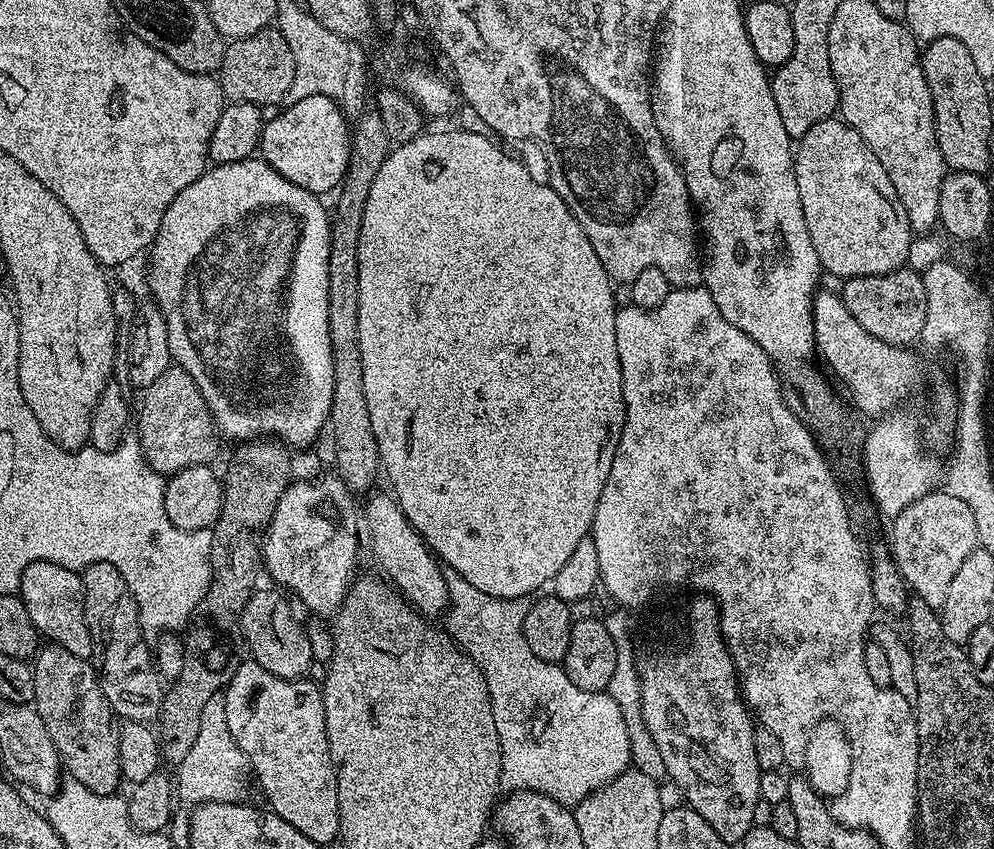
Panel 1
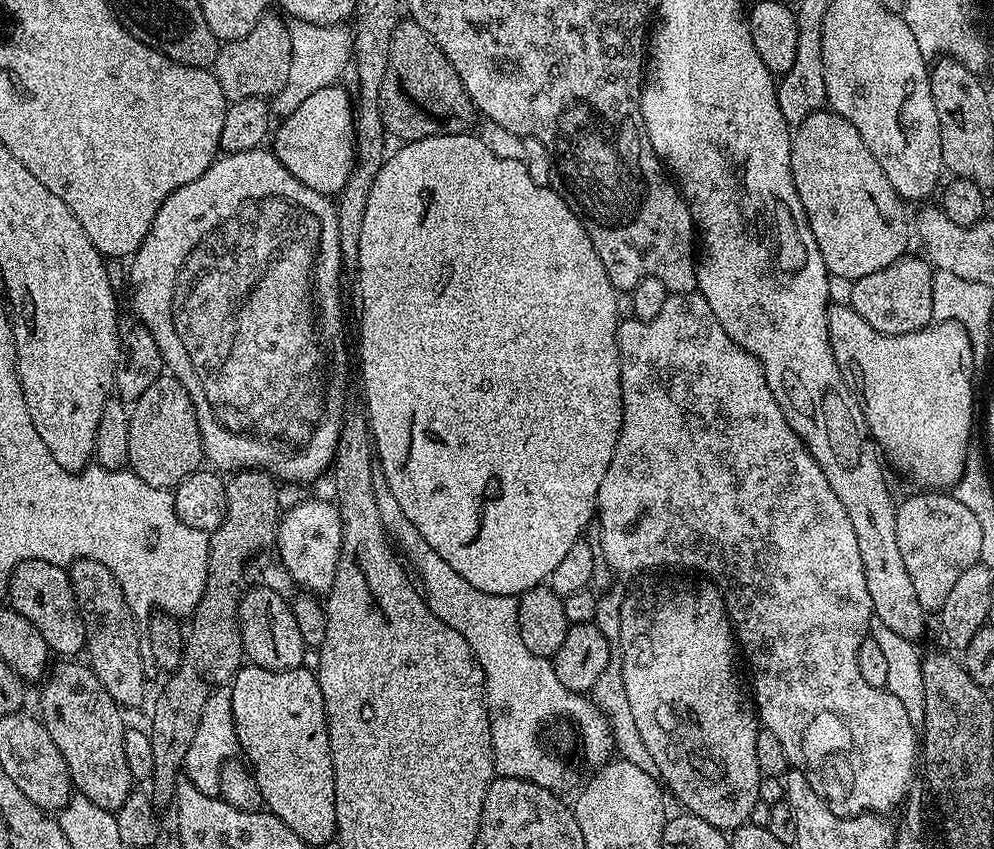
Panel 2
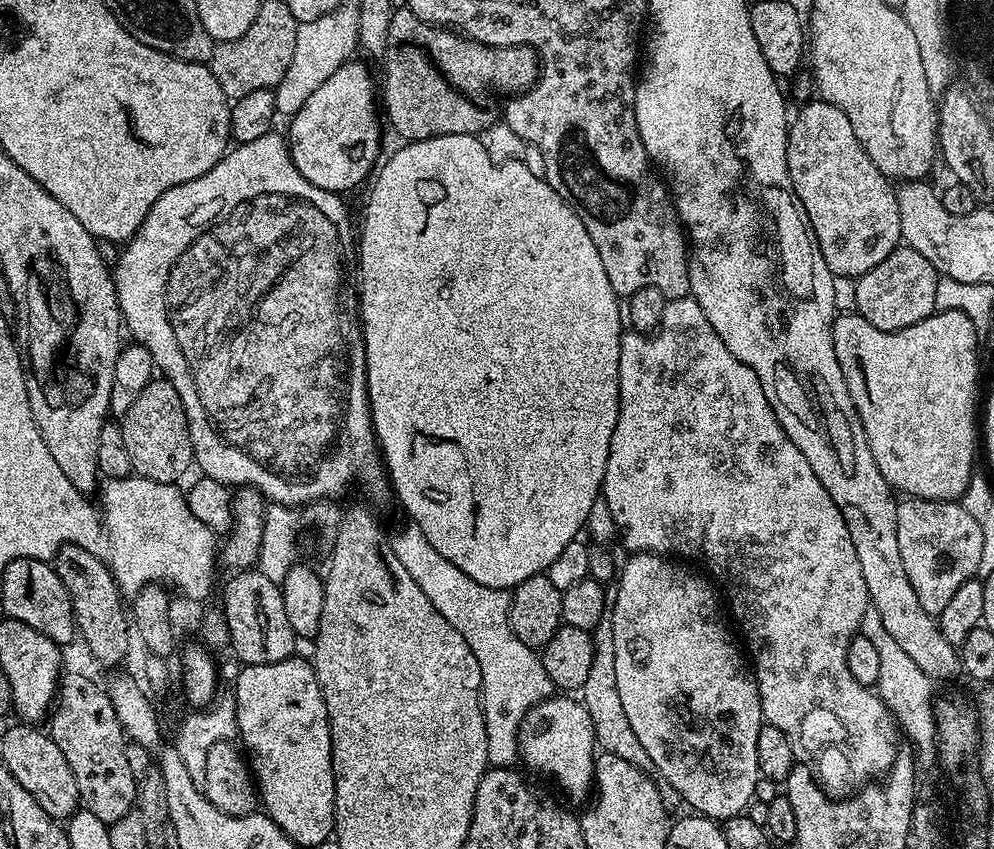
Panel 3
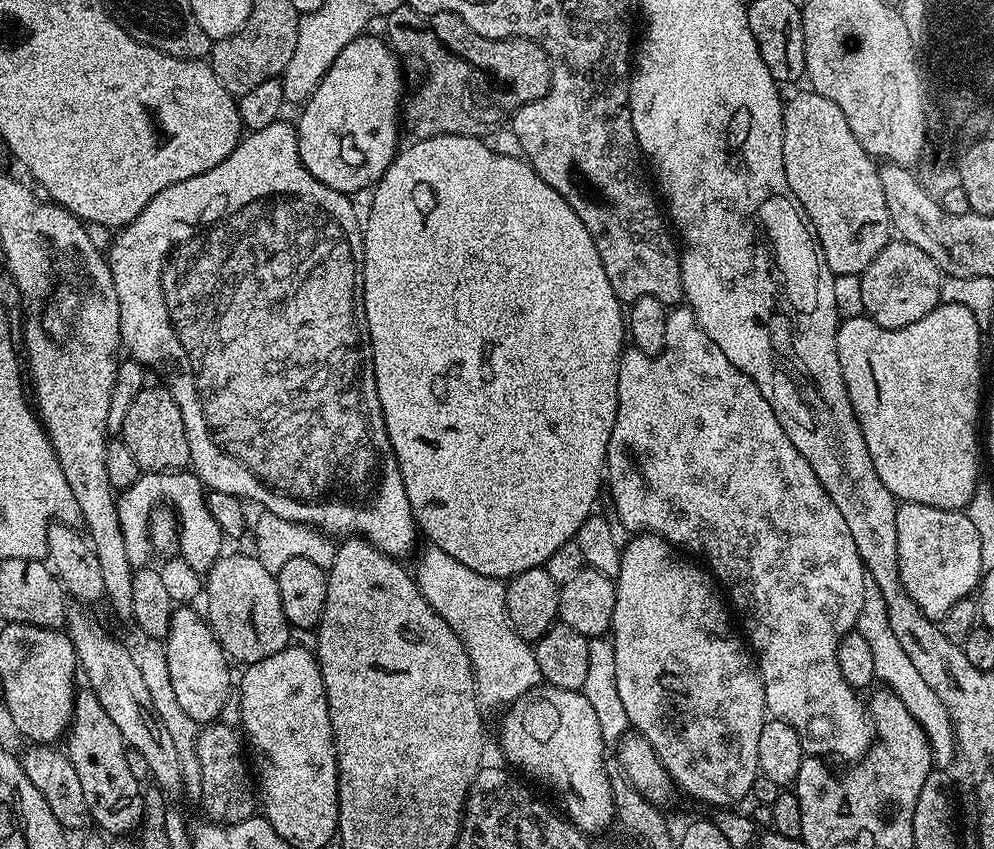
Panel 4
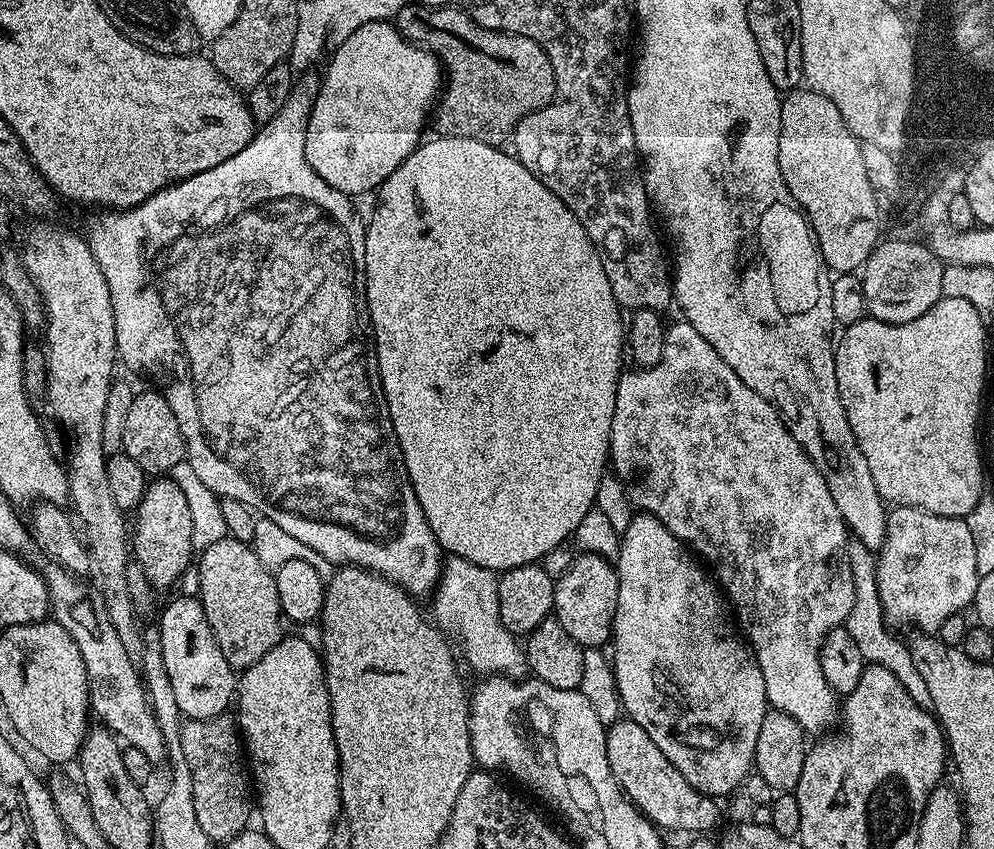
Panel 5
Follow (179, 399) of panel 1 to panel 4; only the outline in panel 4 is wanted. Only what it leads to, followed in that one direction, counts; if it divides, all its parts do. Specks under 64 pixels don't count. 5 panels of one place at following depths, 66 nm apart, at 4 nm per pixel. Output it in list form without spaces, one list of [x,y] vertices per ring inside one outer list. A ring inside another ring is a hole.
[[[145,386],[130,402],[119,435],[124,444],[130,446],[130,454],[134,454],[144,472],[174,472],[189,467],[190,446],[186,442],[182,410],[178,410],[178,402],[174,402],[167,387]]]

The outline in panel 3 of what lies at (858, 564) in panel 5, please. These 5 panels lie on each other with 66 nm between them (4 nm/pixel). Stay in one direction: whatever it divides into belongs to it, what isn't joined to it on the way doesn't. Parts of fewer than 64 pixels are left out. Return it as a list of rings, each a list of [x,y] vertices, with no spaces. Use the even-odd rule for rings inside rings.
[[[868,607],[860,623],[860,632],[878,650],[879,669],[878,682],[874,685],[885,706],[892,711],[899,729],[909,736],[916,751],[917,767],[921,777],[928,776],[937,767],[936,759],[936,706],[934,703],[934,682],[924,673],[922,666],[917,666],[894,642],[894,634],[889,634],[886,626],[882,626],[882,614],[874,607]]]

